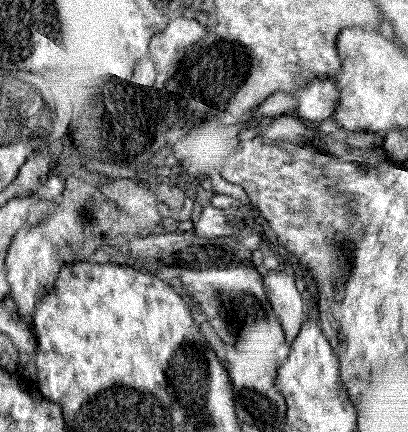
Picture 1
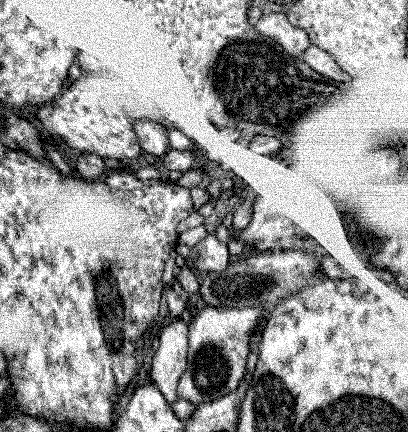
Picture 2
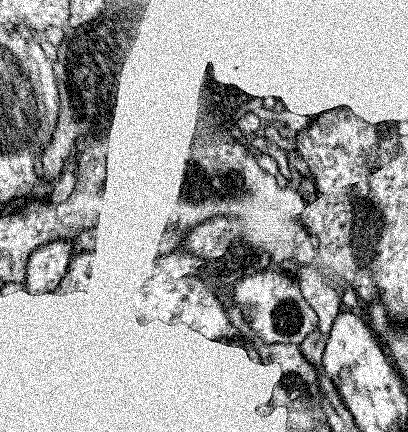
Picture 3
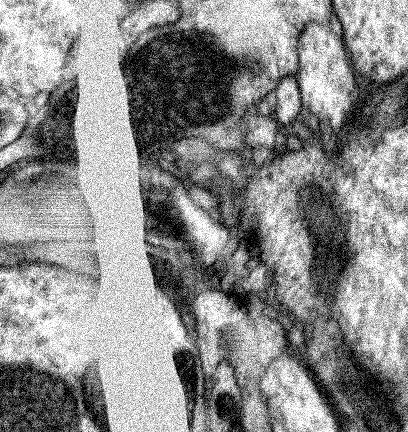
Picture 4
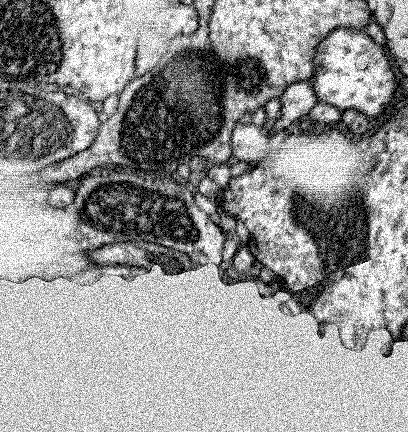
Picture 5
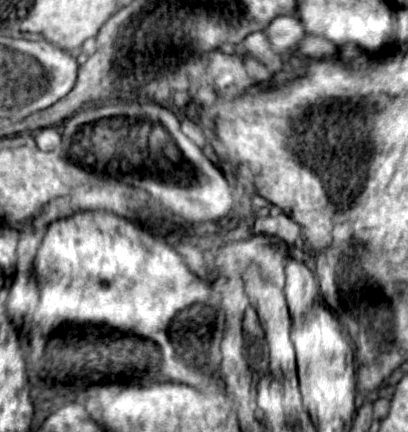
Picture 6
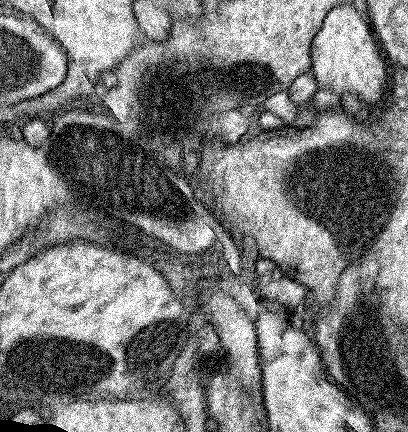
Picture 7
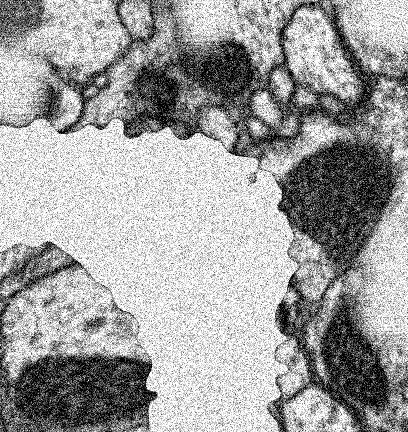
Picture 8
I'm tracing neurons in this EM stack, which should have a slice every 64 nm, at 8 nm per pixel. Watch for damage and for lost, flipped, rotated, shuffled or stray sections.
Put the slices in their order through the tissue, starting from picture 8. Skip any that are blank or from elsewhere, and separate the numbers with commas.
8, 7, 6, 5, 4, 3, 2, 1

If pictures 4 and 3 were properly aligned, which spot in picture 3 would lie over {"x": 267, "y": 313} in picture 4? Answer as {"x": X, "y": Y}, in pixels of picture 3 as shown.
{"x": 320, "y": 282}

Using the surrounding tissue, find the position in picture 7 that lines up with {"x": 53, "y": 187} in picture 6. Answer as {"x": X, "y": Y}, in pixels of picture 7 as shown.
{"x": 33, "y": 211}

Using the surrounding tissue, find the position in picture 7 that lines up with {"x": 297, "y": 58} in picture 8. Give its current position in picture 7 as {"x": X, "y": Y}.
{"x": 324, "y": 61}

